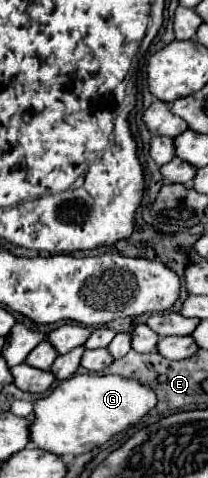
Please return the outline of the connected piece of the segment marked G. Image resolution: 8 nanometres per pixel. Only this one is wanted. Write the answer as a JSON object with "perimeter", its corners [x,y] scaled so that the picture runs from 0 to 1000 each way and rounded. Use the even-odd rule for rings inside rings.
{"perimeter":[[[356,785],[298,801],[231,826],[163,843],[163,877],[154,877],[154,927],[173,935],[250,944],[269,952],[385,952],[442,944],[500,927],[519,927],[548,910],[606,902],[625,889],[654,889],[721,856],[750,851],[750,822],[721,805],[606,793],[577,785]]]}

